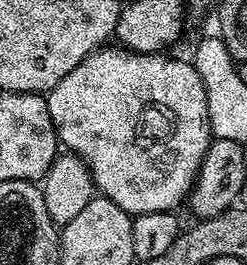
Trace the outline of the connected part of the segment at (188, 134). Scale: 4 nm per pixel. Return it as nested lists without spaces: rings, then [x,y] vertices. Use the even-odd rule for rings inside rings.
[[[112,45],[99,48],[85,59],[80,65],[77,65],[68,76],[63,77],[57,83],[53,90],[46,96],[47,108],[49,109],[50,119],[54,123],[55,134],[59,138],[60,144],[70,152],[81,157],[88,166],[93,178],[94,186],[98,192],[106,199],[111,199],[121,209],[132,215],[144,215],[149,212],[163,212],[175,209],[182,200],[188,198],[191,187],[198,178],[200,165],[203,164],[205,153],[208,151],[208,145],[212,141],[211,125],[208,121],[208,103],[205,101],[204,83],[200,79],[194,64],[192,62],[175,61],[169,59],[166,54],[151,52],[141,54],[139,52],[129,51],[123,47],[111,47]]]

